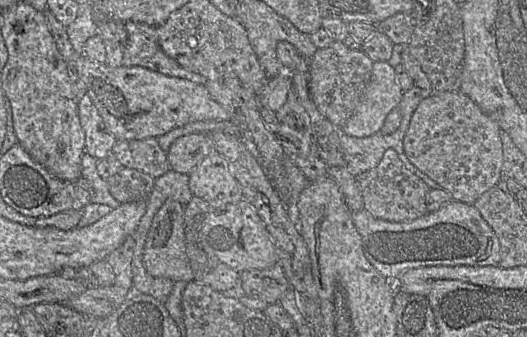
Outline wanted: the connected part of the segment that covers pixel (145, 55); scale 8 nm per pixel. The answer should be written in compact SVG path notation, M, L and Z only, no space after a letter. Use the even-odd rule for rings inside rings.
M133 21L125 22L128 40L122 65L141 66L164 75L206 84L207 79L199 73L189 71L167 56L158 42L155 26Z

